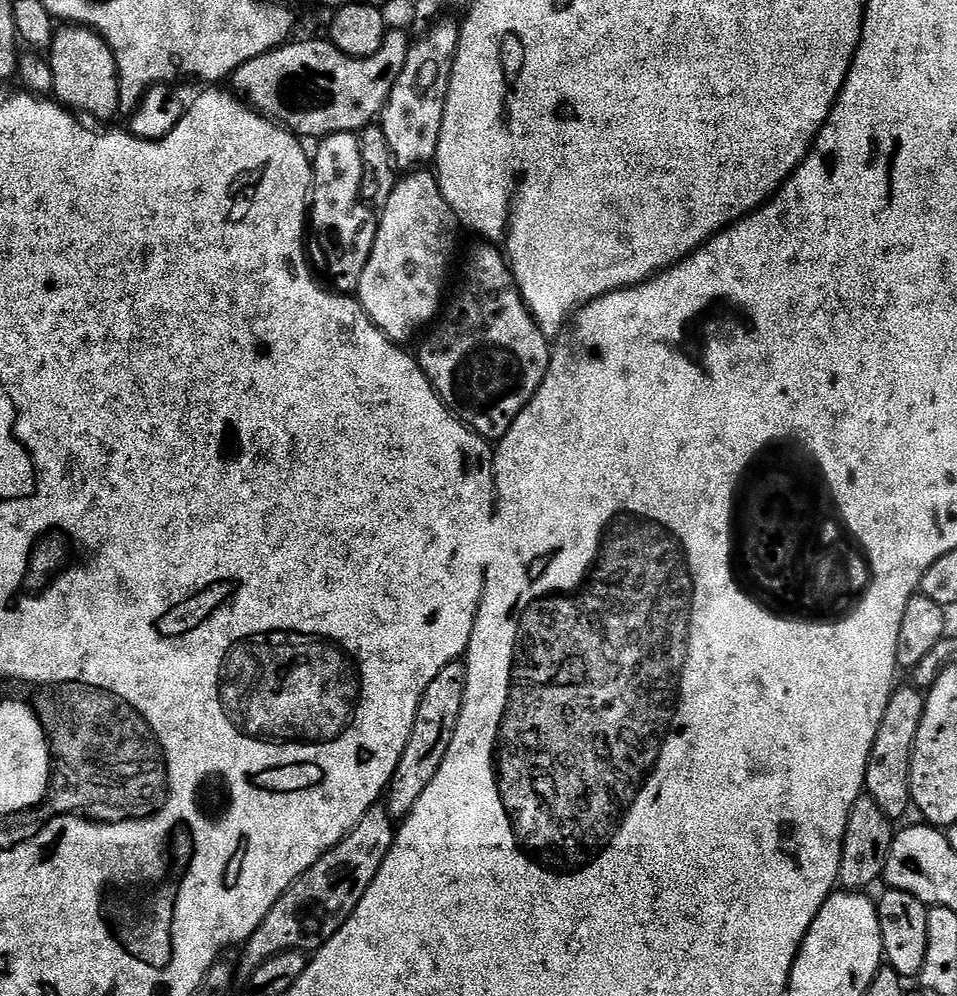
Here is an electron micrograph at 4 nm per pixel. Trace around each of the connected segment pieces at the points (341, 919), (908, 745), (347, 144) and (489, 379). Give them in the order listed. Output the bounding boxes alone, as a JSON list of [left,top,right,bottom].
[[238,810,397,977],[864,686,925,822],[306,132,378,294],[418,242,552,442]]

